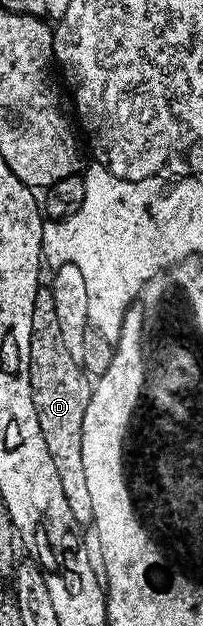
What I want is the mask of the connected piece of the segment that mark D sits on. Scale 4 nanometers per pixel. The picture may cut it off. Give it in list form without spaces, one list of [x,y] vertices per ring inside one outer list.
[[[40,287],[33,303],[29,355],[31,390],[37,407],[37,423],[41,423],[41,435],[45,435],[45,447],[49,447],[57,475],[61,475],[61,487],[65,490],[65,499],[69,499],[73,519],[80,526],[90,526],[93,522],[93,498],[89,495],[89,482],[85,479],[85,463],[81,463],[81,435],[93,381],[84,372],[81,362],[69,355],[69,347],[65,347],[57,319],[57,303],[53,303],[53,295],[47,287]]]

